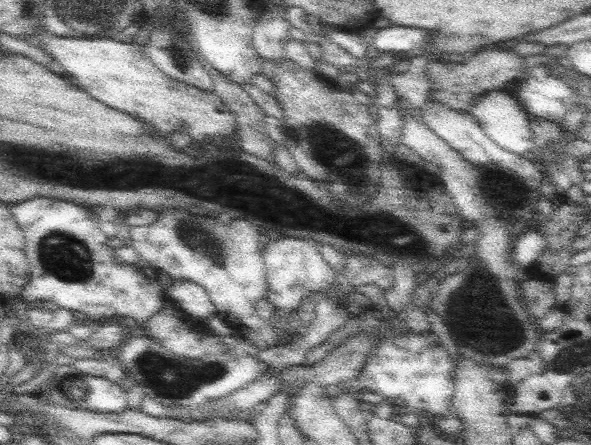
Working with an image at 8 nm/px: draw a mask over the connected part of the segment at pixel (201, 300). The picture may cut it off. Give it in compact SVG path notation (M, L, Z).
M173 280L173 285L166 291L167 297L172 299L179 309L196 319L206 321L216 314L216 307L210 295L204 287L195 282Z

